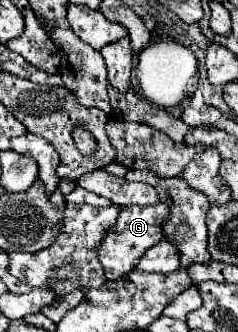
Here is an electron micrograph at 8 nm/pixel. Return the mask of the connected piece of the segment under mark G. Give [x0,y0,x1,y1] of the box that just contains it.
[97,203,169,279]

